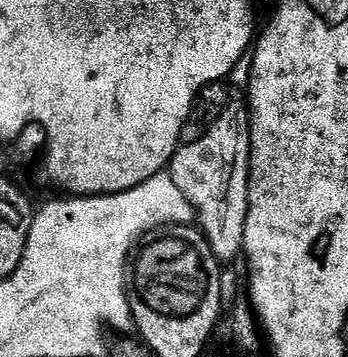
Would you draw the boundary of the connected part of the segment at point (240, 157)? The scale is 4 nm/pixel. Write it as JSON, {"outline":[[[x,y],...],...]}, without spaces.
{"outline":[[[229,101],[218,119],[198,142],[181,145],[168,167],[172,181],[191,202],[199,227],[221,263],[235,261],[244,248],[249,208],[249,156],[252,153],[252,122],[249,107]]]}

